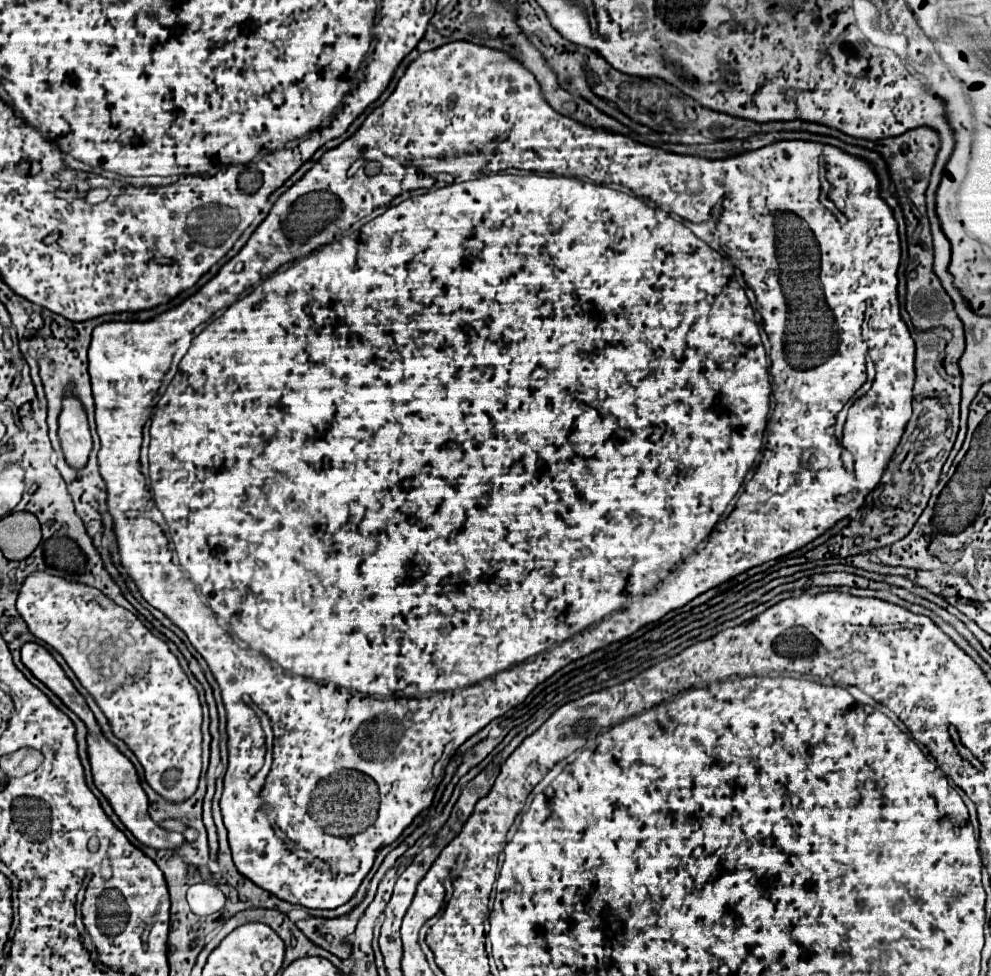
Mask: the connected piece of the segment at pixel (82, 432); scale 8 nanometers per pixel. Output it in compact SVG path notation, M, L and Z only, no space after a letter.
M66 397L62 403L62 415L60 415L60 429L58 437L62 443L64 459L74 471L82 471L88 463L88 455L92 451L92 437L86 421L86 413L74 397Z

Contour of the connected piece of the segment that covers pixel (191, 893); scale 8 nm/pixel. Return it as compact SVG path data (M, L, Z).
M198 883L188 889L188 905L196 915L212 915L226 903L224 893L216 885Z

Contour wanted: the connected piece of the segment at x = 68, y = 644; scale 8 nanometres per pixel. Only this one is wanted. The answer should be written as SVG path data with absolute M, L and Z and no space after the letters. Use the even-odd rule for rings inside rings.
M34 571L24 579L18 591L16 609L20 617L26 621L30 633L36 639L46 641L66 659L74 675L80 679L82 687L94 697L102 713L108 717L114 735L122 739L142 763L146 771L146 781L150 781L150 787L158 795L162 795L166 801L181 802L192 797L198 787L198 777L202 767L202 759L200 759L202 707L198 701L198 691L190 685L186 673L182 671L178 659L170 653L168 645L156 635L152 635L134 613L116 605L100 589L80 581L72 581L62 575L52 575L46 571ZM90 657L96 661L96 665L90 663Z

